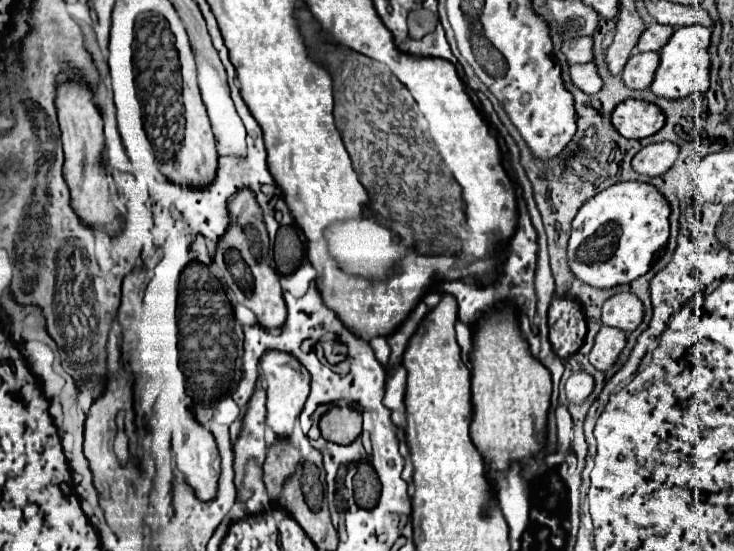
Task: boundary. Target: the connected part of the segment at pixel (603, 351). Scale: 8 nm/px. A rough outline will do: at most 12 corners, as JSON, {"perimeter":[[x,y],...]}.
{"perimeter":[[602,326],[590,352],[590,364],[606,372],[624,346],[622,330]]}

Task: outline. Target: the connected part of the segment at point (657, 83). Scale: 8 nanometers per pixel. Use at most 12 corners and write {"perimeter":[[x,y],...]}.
{"perimeter":[[682,26],[660,48],[650,90],[684,98],[710,86],[710,28]]}

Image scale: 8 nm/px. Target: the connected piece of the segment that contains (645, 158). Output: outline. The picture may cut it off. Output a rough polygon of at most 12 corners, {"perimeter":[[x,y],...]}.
{"perimeter":[[648,144],[632,158],[642,176],[662,176],[672,168],[678,146]]}

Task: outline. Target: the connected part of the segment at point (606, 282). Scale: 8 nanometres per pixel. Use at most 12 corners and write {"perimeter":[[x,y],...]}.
{"perimeter":[[618,182],[572,220],[570,272],[614,288],[664,254],[668,200]]}

